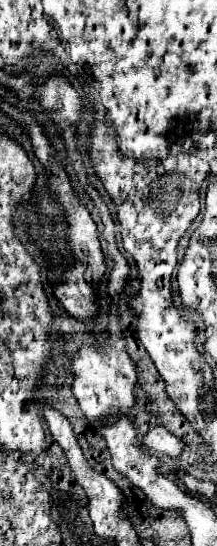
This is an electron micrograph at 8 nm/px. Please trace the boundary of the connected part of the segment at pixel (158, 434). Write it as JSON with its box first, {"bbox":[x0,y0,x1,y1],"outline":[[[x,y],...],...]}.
{"bbox":[143,426,183,458],"outline":[[[161,426],[149,430],[145,434],[143,444],[149,446],[151,450],[155,450],[155,452],[169,454],[171,458],[177,458],[181,454],[181,450],[183,450],[183,442],[179,438],[175,438],[171,432],[167,432],[165,428],[161,428]]]}

